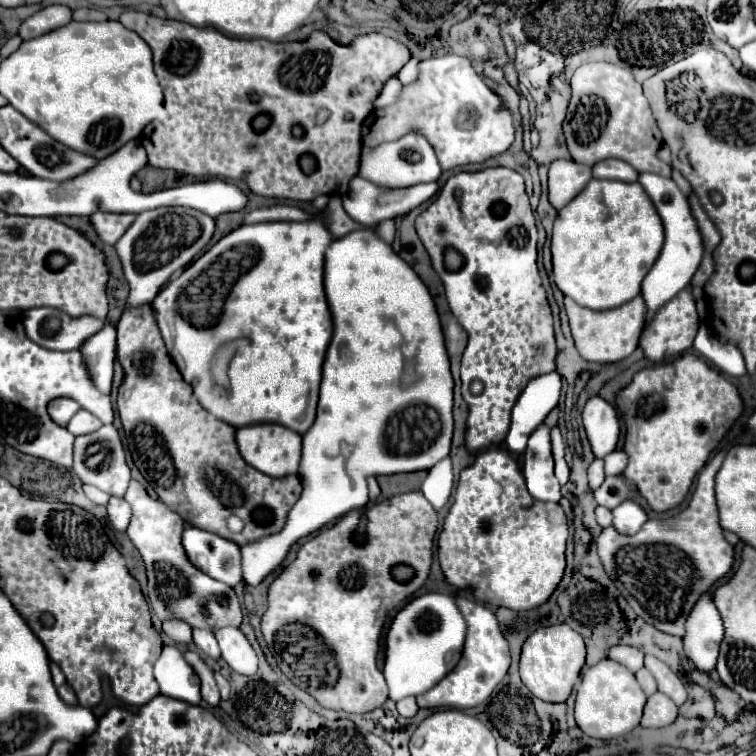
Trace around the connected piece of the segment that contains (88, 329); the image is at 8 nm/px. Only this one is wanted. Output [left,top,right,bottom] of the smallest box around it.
[24,308,110,350]

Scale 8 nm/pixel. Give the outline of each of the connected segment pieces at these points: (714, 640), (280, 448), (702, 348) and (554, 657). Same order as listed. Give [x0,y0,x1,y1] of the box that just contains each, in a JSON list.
[[684,592,724,674],[236,424,302,478],[694,326,744,376],[520,624,584,702]]

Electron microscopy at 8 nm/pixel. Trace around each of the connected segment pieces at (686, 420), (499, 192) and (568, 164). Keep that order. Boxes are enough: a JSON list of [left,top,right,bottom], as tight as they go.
[[616,352,742,512],[416,168,556,454],[548,160,592,210]]

